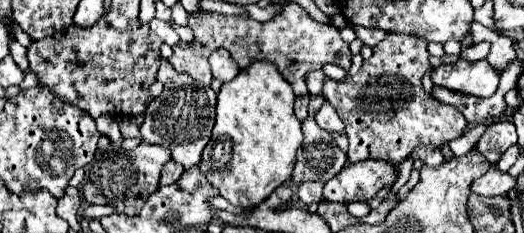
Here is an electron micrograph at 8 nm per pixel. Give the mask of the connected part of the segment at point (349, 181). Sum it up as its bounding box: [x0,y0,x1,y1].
[323,160,399,202]

